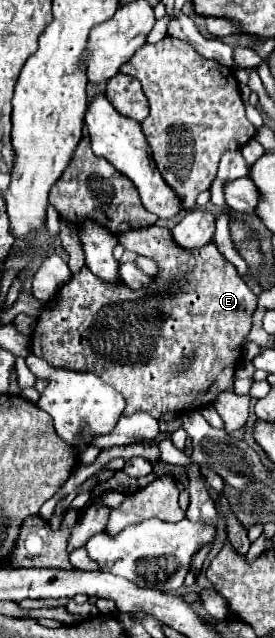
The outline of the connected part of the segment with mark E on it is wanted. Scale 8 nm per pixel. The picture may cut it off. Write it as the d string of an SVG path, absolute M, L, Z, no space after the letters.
M147 227L147 229L139 229L139 231L129 231L123 233L119 237L119 243L125 249L135 251L137 255L145 255L151 257L159 263L159 275L153 279L151 287L145 287L143 291L133 291L129 287L111 287L105 283L99 283L99 279L87 269L83 267L79 273L73 275L73 279L57 293L57 295L45 303L43 313L37 319L35 331L33 331L33 339L31 339L31 351L35 355L39 355L41 359L45 359L47 363L51 363L53 367L67 367L67 369L75 369L75 371L87 371L87 373L95 373L99 375L105 383L111 383L117 391L123 393L123 397L127 399L127 411L125 415L133 415L133 413L149 413L155 419L159 419L163 413L181 413L181 411L191 411L191 409L199 409L205 407L209 403L215 401L215 397L223 391L233 391L233 373L237 369L237 363L243 355L243 347L247 345L247 335L251 331L251 319L253 319L253 311L257 307L257 297L255 293L245 285L245 281L239 277L239 273L235 271L235 267L231 263L227 263L227 259L223 255L219 255L219 249L215 247L215 243L207 243L207 247L201 247L199 251L179 251L173 247L173 243L169 241L169 229L165 227Z

